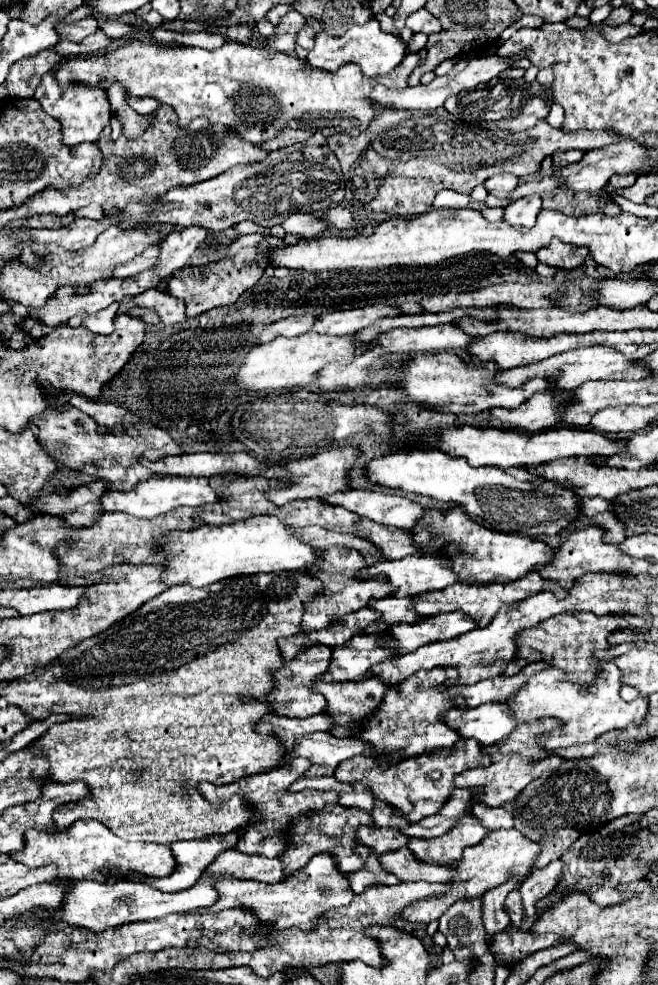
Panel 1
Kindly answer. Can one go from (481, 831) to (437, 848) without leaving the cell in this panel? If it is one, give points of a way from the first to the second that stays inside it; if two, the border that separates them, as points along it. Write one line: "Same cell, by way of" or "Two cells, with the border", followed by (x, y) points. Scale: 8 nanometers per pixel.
Same cell, by way of (449, 843), (436, 845)

